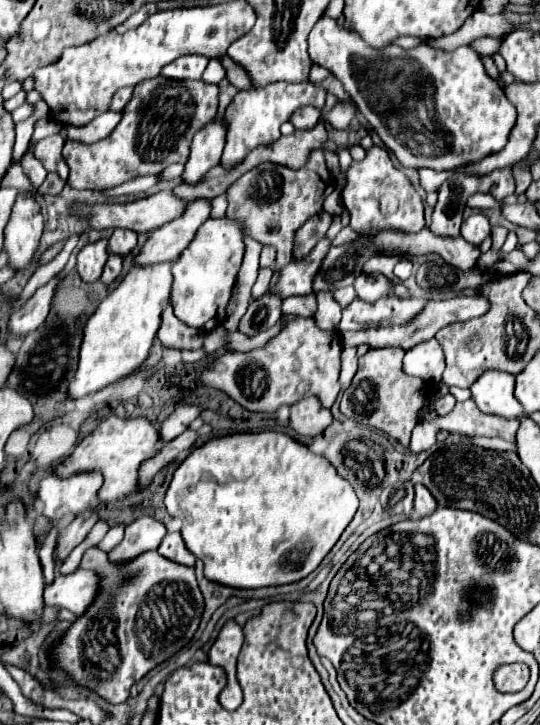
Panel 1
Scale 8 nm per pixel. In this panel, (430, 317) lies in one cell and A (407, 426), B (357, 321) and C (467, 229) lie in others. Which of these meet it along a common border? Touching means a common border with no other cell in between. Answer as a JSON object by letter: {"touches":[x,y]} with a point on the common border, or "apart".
{"A":{"touches":[389,346]},"B":{"touches":[386,325]},"C":"apart"}

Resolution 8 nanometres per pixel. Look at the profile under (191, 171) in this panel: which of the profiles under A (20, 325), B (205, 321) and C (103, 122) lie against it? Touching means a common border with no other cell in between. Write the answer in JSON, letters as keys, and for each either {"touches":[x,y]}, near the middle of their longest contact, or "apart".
{"A":"apart","B":"apart","C":"apart"}

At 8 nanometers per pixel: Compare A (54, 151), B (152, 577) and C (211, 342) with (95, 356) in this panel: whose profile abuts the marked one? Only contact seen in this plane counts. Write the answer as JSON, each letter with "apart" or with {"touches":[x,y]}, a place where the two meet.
{"A":"apart","B":"apart","C":"apart"}

